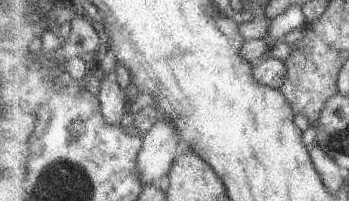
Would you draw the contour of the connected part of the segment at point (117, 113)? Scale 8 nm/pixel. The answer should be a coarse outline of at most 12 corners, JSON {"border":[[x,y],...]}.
{"border":[[113,76],[99,89],[101,111],[110,124],[119,124],[130,111],[126,91]]}

